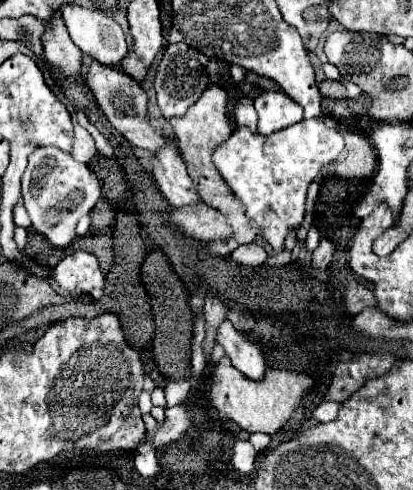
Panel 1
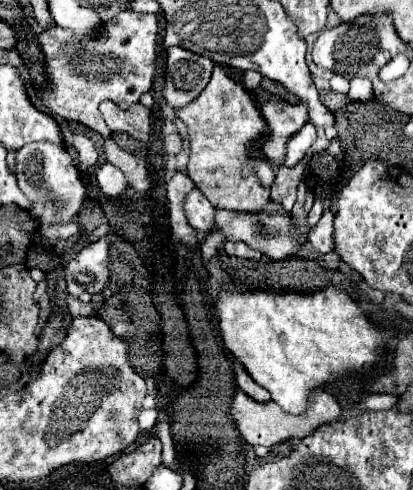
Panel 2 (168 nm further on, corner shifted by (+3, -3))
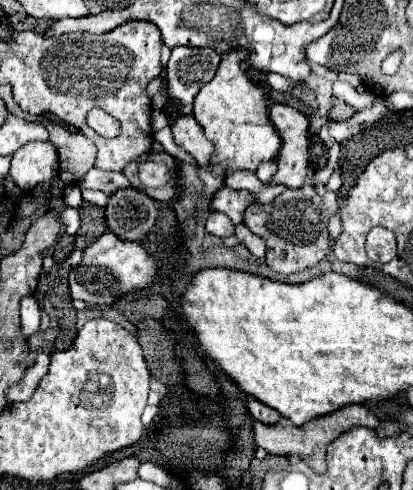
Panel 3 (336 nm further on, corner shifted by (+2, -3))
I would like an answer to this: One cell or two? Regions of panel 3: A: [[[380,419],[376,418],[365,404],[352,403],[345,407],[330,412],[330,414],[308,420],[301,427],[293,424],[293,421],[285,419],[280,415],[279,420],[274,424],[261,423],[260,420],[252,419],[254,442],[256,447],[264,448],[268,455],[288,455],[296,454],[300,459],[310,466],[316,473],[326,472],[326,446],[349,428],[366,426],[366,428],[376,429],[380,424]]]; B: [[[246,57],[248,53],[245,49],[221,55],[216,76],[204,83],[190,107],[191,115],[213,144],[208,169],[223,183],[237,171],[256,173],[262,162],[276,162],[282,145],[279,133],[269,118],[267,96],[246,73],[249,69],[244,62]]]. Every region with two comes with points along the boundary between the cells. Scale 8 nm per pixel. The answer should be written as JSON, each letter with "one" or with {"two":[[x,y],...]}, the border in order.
{"A":"one","B":"one"}

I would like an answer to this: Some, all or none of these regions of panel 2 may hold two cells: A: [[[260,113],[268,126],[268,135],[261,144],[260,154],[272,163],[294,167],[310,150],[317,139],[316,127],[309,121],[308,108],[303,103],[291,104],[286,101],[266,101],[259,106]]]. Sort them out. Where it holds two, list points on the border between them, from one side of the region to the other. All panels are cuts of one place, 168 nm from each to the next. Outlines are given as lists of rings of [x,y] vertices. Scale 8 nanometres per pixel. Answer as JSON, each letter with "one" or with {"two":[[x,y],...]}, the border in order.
{"A":{"two":[[308,120],[287,142],[285,147],[285,164]]}}

